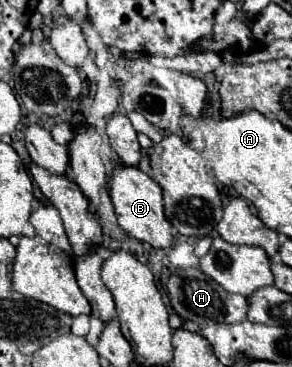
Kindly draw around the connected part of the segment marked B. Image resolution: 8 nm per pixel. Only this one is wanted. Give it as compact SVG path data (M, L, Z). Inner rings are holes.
M124 167L116 169L110 181L110 193L118 217L118 225L122 231L126 231L132 239L140 243L148 243L154 249L170 249L174 243L172 225L168 223L164 215L164 203L162 203L162 189L160 185L150 179L146 173L142 173L138 167Z

